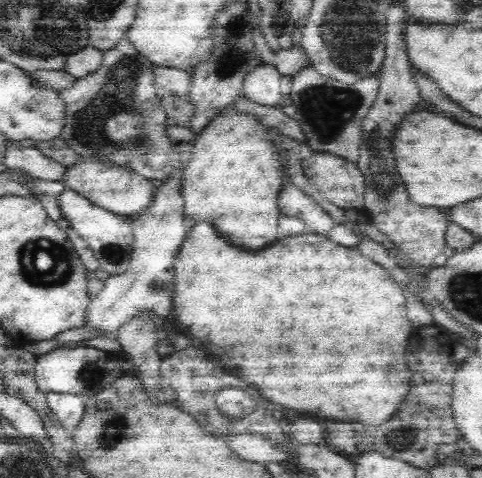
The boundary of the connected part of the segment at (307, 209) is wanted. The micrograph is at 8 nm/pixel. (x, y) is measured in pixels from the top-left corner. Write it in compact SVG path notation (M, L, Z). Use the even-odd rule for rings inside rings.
M287 183L283 187L282 199L283 214L291 217L299 217L307 225L307 229L315 230L320 234L329 234L329 231L337 227L347 227L345 221L335 221L333 215L319 205L313 197L305 195L302 190L292 183Z

